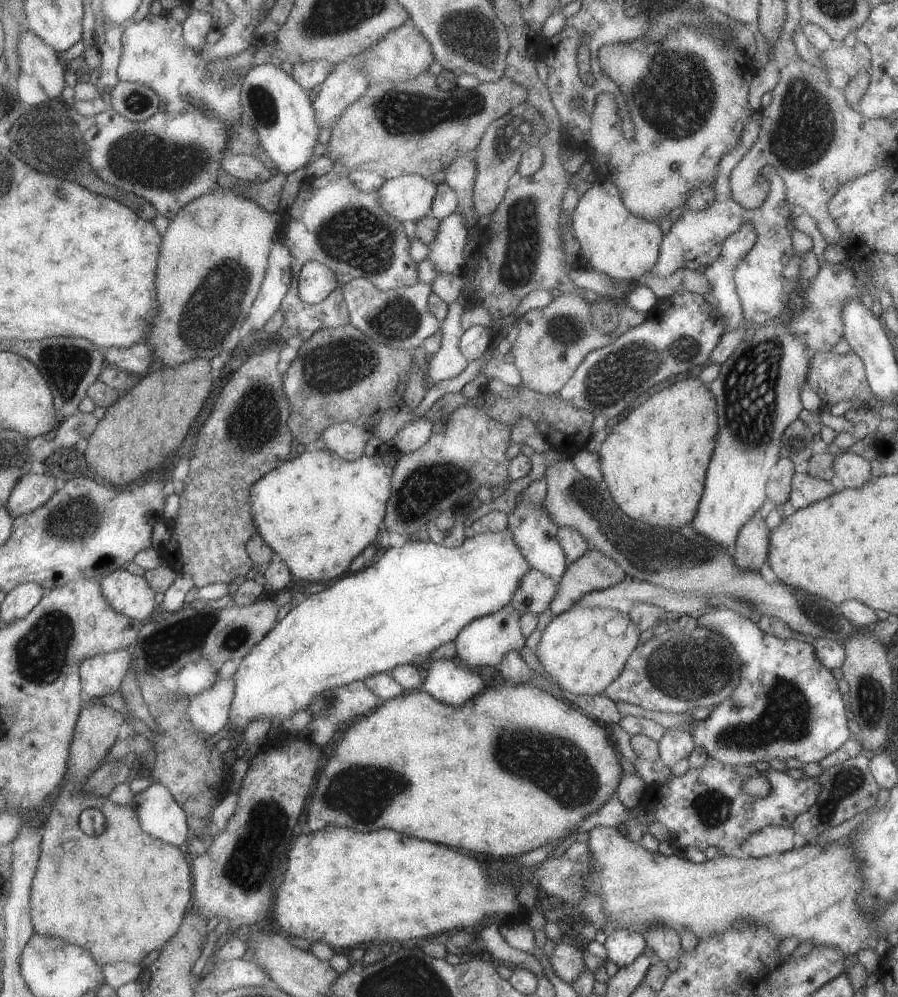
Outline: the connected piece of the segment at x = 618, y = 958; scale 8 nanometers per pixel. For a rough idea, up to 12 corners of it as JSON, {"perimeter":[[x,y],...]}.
{"perimeter":[[616,929],[606,937],[607,960],[633,963],[646,946],[641,933]]}

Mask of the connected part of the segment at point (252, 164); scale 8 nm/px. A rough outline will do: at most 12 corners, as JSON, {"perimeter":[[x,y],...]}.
{"perimeter":[[228,153],[220,168],[236,180],[269,181],[256,157]]}

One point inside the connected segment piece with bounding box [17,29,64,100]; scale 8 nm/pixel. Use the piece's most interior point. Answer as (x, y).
(38, 60)

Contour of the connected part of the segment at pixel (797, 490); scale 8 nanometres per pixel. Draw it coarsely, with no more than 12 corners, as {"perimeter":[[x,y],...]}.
{"perimeter":[[795,473],[788,501],[797,510],[834,494],[829,481]]}

